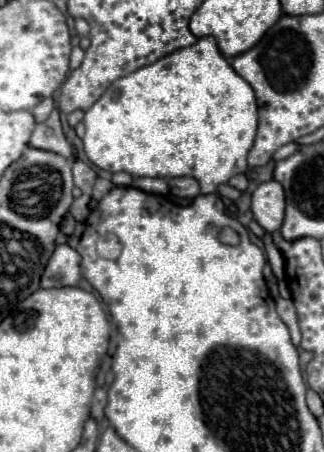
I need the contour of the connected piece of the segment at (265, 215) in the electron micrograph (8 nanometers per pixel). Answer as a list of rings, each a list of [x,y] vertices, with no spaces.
[[[269,180],[257,186],[251,198],[251,210],[253,218],[263,230],[277,232],[283,224],[285,214],[285,194],[281,184],[277,180]]]

